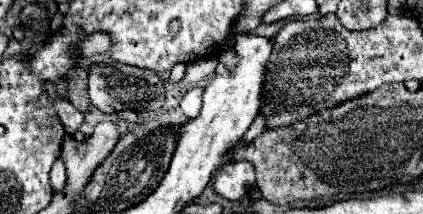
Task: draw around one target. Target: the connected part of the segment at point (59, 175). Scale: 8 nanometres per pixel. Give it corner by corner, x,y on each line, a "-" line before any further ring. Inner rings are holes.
57,159
51,169
51,187
55,193
63,191
63,187
65,187
65,165
61,163
61,159

